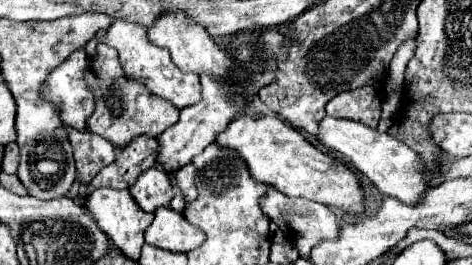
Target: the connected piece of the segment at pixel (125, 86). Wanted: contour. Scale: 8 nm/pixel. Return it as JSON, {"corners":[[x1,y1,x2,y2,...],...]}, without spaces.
{"corners":[[99,43,97,55,89,61,89,67,85,71,85,83,95,97,95,109,87,119,87,127,93,133,99,133,101,137,113,141,113,145,123,147,129,139,137,135,159,137,165,129,177,123,179,109,171,105,171,101,153,95,143,83,125,83,123,77,125,71,119,63,115,49,105,43]]}

